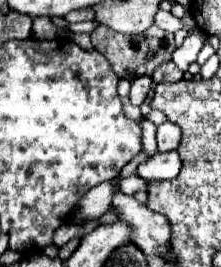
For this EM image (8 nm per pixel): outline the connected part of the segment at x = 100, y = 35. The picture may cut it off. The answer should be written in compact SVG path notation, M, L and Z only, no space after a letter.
M98 24L96 30L92 32L92 46L98 52L102 52L102 56L106 56L106 60L112 64L114 72L120 78L126 78L126 80L134 80L134 78L144 76L144 74L152 76L154 68L158 68L160 64L172 60L172 52L176 50L174 36L170 38L156 24L152 24L144 34L138 34L138 36L124 36L120 32L114 32L112 28L106 28L106 26Z

